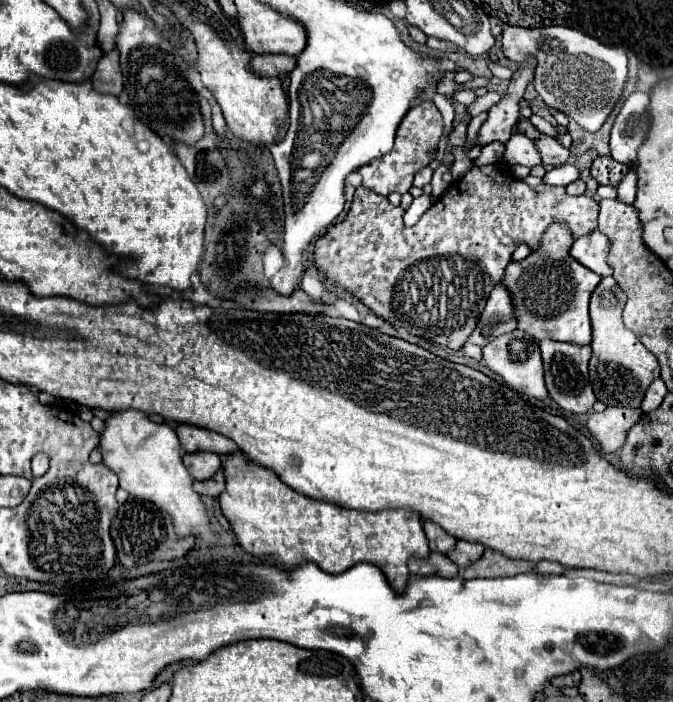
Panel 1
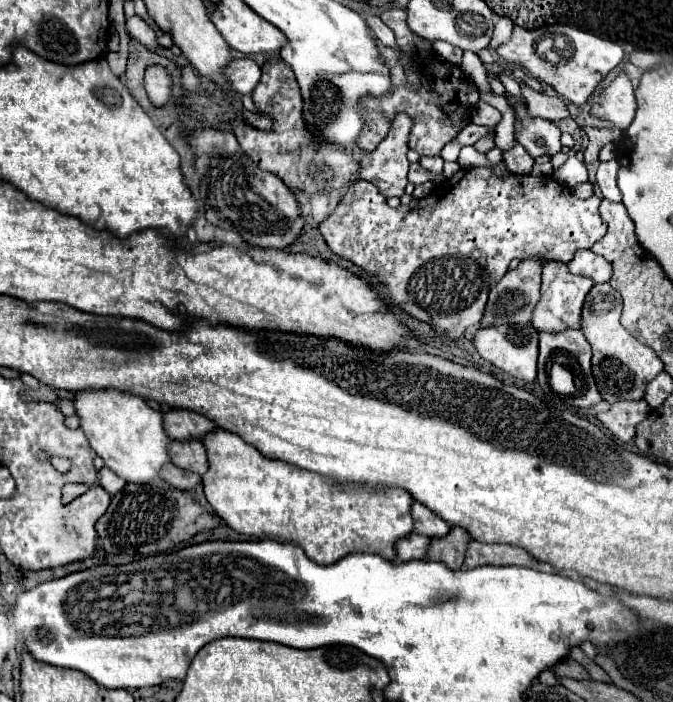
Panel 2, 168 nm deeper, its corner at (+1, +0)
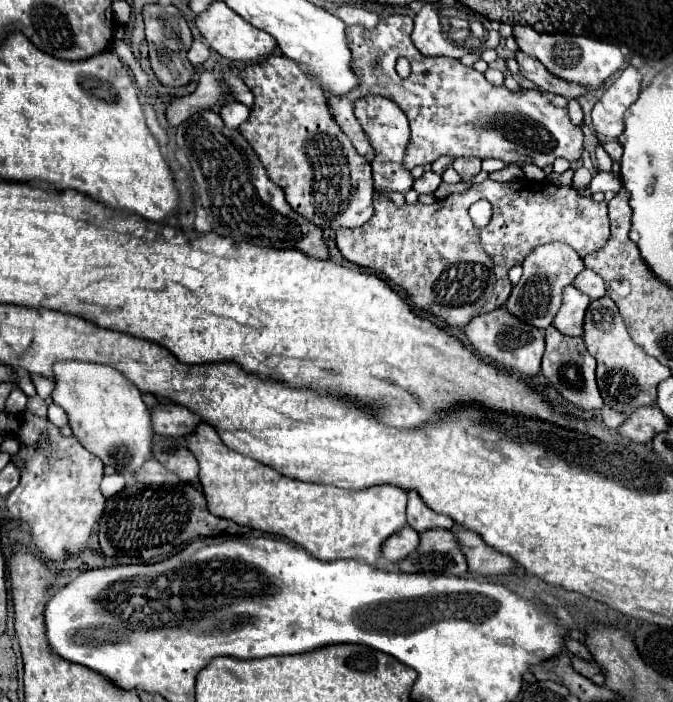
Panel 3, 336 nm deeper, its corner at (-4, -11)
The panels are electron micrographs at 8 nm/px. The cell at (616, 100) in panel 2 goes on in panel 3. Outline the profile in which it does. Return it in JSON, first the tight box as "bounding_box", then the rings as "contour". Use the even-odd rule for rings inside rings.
{"bounding_box":[591,66,641,138],"contour":[[[627,66],[621,76],[605,90],[591,112],[597,134],[617,138],[623,132],[623,114],[639,98],[641,80],[641,72],[633,66]]]}

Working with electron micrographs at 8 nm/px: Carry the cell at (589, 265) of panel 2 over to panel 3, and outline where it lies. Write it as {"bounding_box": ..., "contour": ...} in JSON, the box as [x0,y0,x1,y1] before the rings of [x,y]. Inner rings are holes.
{"bounding_box":[573,268,607,300],"contour":[[[585,268],[585,270],[575,278],[573,286],[575,286],[577,290],[581,290],[583,294],[587,294],[591,300],[603,298],[605,292],[607,292],[607,290],[605,290],[605,280],[603,280],[599,274],[595,274],[593,270],[589,270],[589,268]]]}

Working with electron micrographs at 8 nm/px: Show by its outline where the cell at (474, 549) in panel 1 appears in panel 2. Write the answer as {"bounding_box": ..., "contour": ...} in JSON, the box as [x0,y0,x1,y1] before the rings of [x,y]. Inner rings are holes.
{"bounding_box":[428,527,470,569],"contour":[[[452,527],[444,539],[432,539],[428,559],[444,563],[450,569],[460,569],[464,565],[464,553],[468,549],[470,535],[462,527]]]}

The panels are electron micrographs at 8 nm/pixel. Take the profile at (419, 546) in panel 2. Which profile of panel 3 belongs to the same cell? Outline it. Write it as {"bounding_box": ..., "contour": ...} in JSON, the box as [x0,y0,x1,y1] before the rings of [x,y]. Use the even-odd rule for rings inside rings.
{"bounding_box":[381,526,419,562],"contour":[[[403,526],[403,530],[395,532],[393,536],[389,536],[389,540],[383,542],[381,552],[385,560],[397,562],[403,556],[409,556],[417,546],[419,546],[419,534],[415,534],[411,526]]]}

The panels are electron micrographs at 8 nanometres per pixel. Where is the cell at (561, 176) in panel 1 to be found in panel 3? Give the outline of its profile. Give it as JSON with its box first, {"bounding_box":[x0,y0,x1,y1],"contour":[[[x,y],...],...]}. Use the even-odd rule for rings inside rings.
{"bounding_box":[591,172,621,194],"contour":[[[597,172],[591,180],[591,194],[595,192],[619,192],[621,190],[621,180],[615,174],[607,174],[607,172]]]}

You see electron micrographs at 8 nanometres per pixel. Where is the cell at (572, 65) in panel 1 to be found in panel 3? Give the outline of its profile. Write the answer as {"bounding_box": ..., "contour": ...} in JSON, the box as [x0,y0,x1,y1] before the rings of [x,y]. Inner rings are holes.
{"bounding_box":[513,26,625,90],"contour":[[[513,26],[513,36],[515,36],[515,42],[519,44],[519,50],[541,60],[551,74],[555,74],[563,80],[577,82],[577,84],[587,84],[591,90],[599,88],[625,62],[619,46],[607,44],[601,40],[593,40],[587,36],[545,34],[545,32],[537,32],[533,28],[527,28],[527,26]]]}

